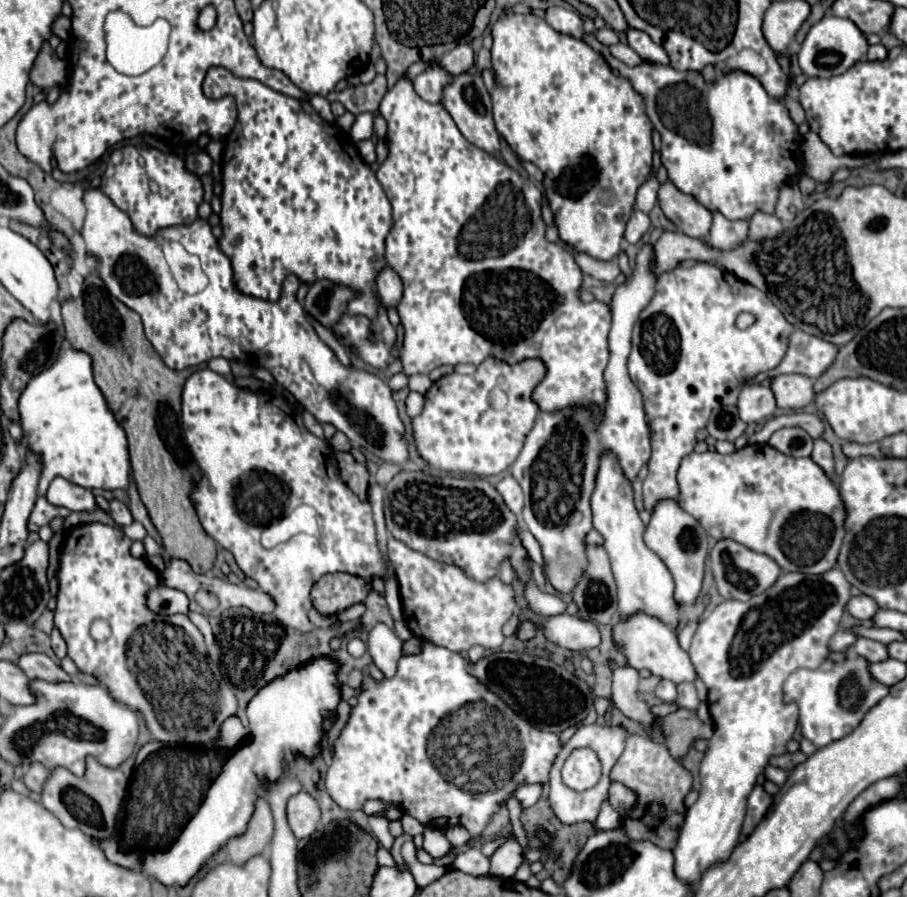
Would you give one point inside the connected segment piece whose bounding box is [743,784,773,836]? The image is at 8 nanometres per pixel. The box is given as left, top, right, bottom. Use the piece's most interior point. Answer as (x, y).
(758, 803)

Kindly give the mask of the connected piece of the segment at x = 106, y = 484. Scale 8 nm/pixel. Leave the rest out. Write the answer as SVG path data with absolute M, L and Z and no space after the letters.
M65 346L57 356L55 364L35 376L19 398L19 414L21 414L21 428L25 432L27 448L41 454L43 472L39 480L39 494L45 494L49 482L55 476L63 476L65 480L79 484L83 488L127 488L129 486L129 454L127 454L127 438L123 428L115 422L115 416L107 408L107 402L93 382L93 362L91 356L83 350L75 350L73 346Z

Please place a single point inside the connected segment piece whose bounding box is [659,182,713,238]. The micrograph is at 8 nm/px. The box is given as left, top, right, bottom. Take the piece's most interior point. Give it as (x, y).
(691, 218)

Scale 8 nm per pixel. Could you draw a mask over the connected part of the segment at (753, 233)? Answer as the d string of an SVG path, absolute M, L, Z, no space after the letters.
M757 212L749 222L749 240L773 240L783 234L783 224L777 216Z

